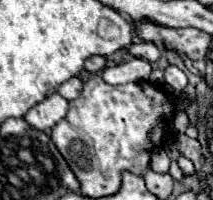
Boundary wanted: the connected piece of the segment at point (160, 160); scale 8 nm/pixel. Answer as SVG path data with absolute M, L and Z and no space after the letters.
M155 148L153 150L151 164L153 164L153 168L157 168L157 172L167 172L169 170L169 156L167 156L165 148Z

